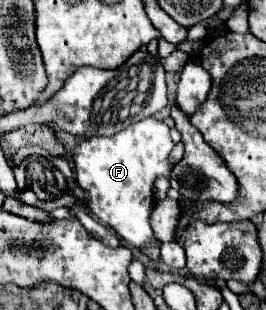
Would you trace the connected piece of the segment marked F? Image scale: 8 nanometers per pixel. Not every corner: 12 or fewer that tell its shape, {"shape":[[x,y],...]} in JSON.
{"shape":[[162,120],[72,156],[92,214],[132,248],[154,240],[154,180],[174,148]]}

